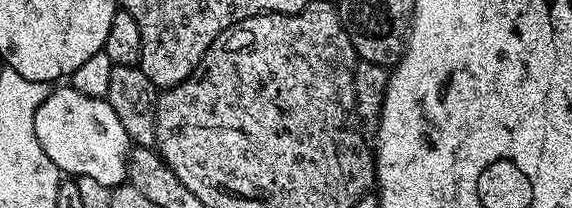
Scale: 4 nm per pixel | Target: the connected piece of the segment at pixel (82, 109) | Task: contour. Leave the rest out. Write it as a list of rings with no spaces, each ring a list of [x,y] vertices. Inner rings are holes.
[[[71,85],[57,86],[49,90],[44,103],[37,110],[34,132],[46,156],[54,161],[54,165],[65,176],[94,177],[94,181],[106,185],[109,189],[118,187],[127,180],[130,140],[126,129],[122,129],[122,121],[118,121],[118,113],[110,109],[107,98],[95,99],[89,95],[83,95],[75,91]]]

